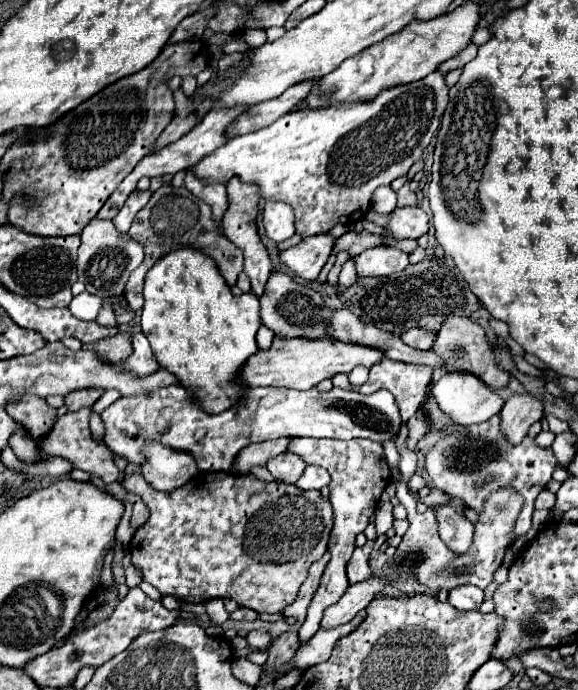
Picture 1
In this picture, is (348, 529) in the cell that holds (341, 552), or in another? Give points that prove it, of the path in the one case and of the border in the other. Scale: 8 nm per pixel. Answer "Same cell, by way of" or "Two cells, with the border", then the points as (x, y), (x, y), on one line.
Same cell, by way of (342, 540)

